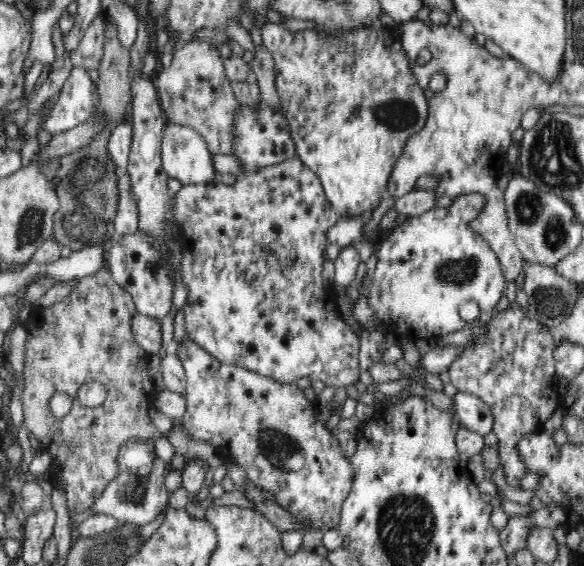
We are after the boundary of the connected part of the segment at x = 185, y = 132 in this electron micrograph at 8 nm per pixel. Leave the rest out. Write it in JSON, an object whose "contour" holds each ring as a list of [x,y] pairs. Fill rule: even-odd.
{"contour":[[[167,123],[161,152],[165,172],[182,185],[211,183],[217,176],[205,139],[190,126]]]}

